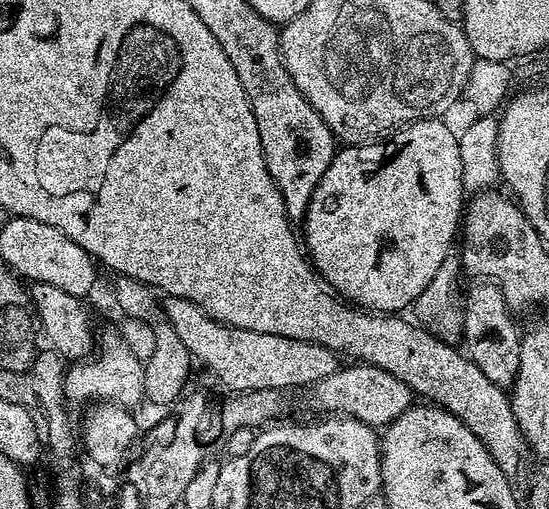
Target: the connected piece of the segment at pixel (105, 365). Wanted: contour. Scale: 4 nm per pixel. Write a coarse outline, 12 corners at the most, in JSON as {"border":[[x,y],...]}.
{"border":[[118,330],[66,368],[75,403],[143,403],[144,362]]}

